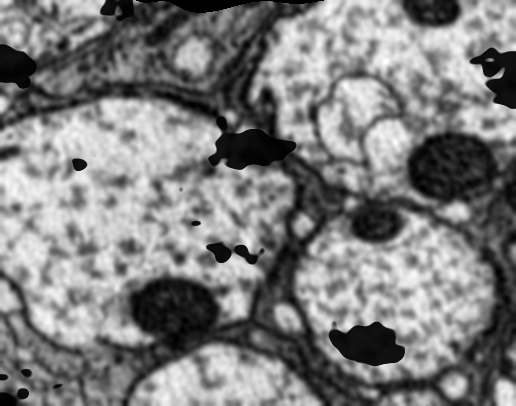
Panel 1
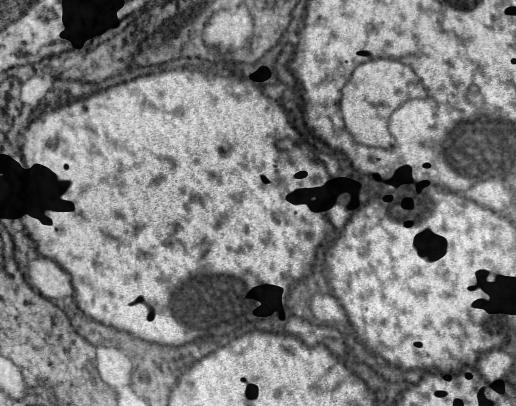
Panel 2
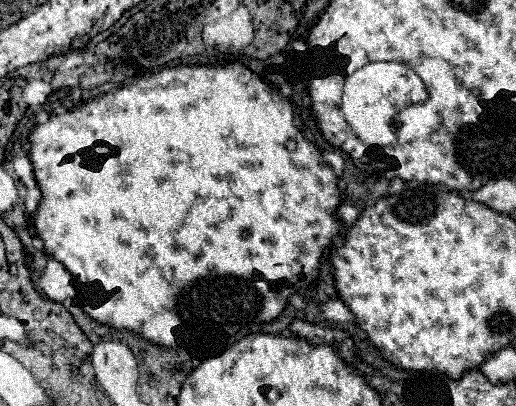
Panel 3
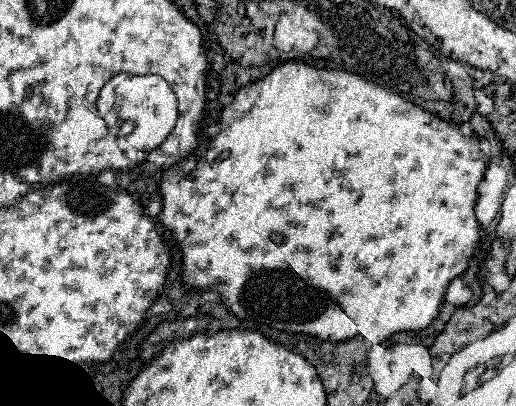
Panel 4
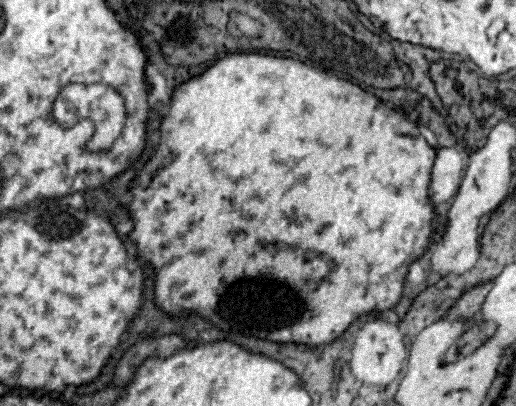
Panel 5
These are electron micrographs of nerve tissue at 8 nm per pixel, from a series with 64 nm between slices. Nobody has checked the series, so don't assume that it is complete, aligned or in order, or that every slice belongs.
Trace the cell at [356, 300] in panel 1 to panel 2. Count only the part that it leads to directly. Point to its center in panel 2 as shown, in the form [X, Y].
[430, 282]

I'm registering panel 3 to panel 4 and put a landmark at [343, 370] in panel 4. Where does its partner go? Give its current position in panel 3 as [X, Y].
[165, 377]

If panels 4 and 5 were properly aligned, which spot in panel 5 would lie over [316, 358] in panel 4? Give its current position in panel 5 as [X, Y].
[303, 362]

